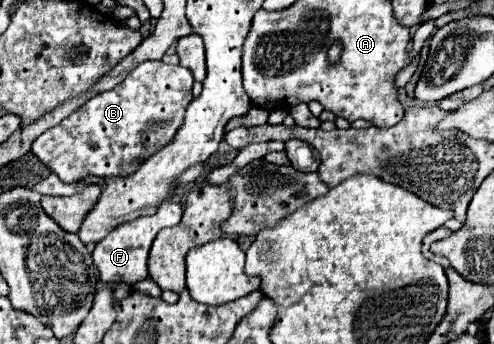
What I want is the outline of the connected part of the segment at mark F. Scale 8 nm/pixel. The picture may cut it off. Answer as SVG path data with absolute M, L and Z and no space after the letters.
M162 202L160 210L154 214L154 216L142 216L142 218L136 218L128 224L122 224L118 226L116 230L112 230L104 240L100 240L92 252L92 258L94 258L94 266L98 268L100 272L100 280L104 284L136 284L140 280L146 280L148 278L148 270L146 270L146 262L148 262L148 250L156 238L156 234L162 230L162 228L168 228L168 226L176 226L180 220L182 220L182 206L176 204L176 202Z

